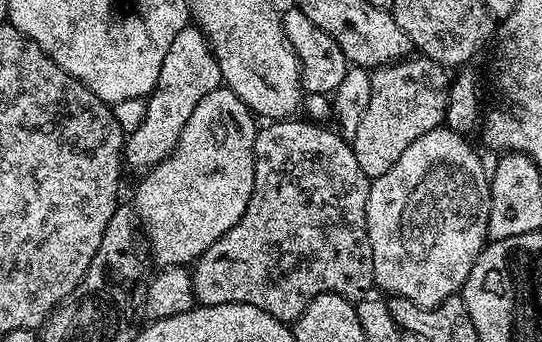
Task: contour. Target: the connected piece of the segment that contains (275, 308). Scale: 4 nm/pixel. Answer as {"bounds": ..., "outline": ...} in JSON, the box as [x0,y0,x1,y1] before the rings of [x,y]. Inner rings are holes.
{"bounds":[191,120,374,324],"outline":[[[272,120],[261,125],[256,131],[254,140],[254,188],[256,191],[250,196],[250,204],[246,204],[246,212],[226,236],[222,236],[201,258],[196,259],[191,267],[192,291],[197,303],[202,306],[217,306],[218,304],[254,304],[254,308],[262,308],[270,316],[277,318],[285,324],[295,323],[302,316],[302,312],[314,300],[323,294],[337,294],[349,300],[359,300],[369,297],[374,290],[374,279],[372,276],[372,249],[368,239],[366,228],[366,200],[368,199],[368,187],[370,180],[362,168],[358,168],[358,160],[354,160],[354,152],[351,145],[335,129],[327,130],[324,124],[317,124],[312,120]]]}

